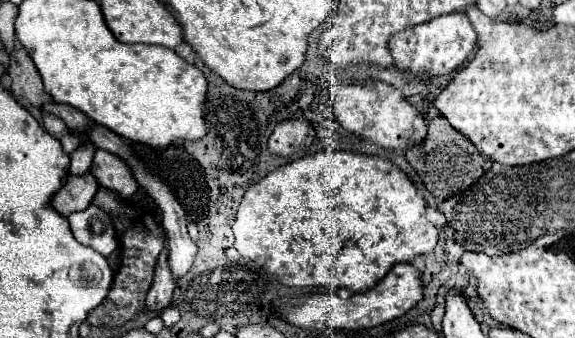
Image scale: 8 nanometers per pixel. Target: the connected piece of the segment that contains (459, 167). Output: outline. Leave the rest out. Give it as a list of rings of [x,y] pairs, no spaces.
[[[441,115],[429,121],[427,137],[423,139],[423,143],[409,147],[405,151],[405,155],[407,155],[407,161],[419,173],[419,177],[423,179],[425,187],[439,201],[465,191],[479,179],[479,151],[467,137],[463,137],[459,131],[455,131],[451,127],[451,123],[447,123],[447,119]]]

